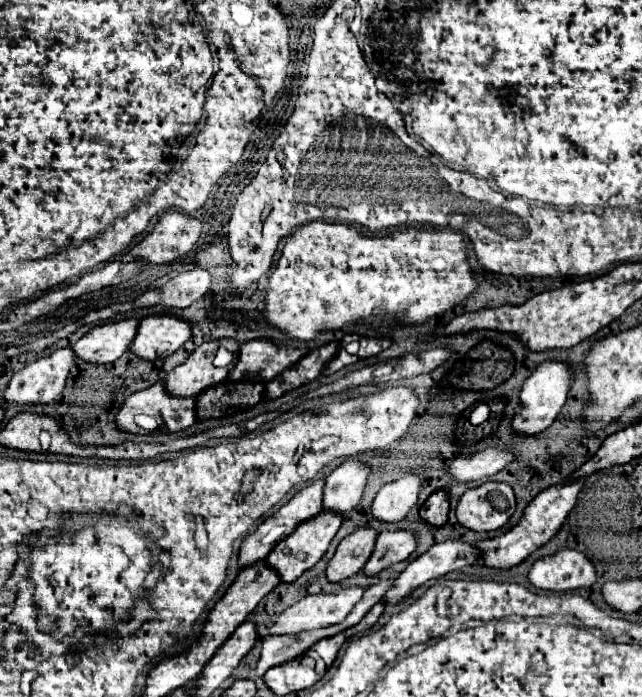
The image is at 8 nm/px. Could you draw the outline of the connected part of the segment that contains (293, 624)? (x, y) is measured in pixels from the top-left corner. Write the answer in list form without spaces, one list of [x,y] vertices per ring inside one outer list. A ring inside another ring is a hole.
[[[343,588],[337,594],[307,596],[289,606],[269,628],[269,634],[293,634],[301,630],[315,630],[339,624],[345,620],[345,616],[351,612],[361,596],[363,588]]]

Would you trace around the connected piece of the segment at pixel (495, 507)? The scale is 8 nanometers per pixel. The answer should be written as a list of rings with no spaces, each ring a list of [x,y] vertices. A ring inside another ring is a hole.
[[[483,482],[477,488],[469,488],[457,508],[455,516],[463,528],[475,532],[493,532],[503,528],[515,514],[515,494],[509,484]]]

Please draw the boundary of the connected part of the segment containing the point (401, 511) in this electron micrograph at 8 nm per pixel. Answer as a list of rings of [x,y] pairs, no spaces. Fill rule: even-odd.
[[[405,474],[405,478],[385,484],[373,500],[371,516],[379,522],[389,522],[389,524],[405,520],[411,506],[417,502],[419,488],[421,488],[421,478],[417,474]]]

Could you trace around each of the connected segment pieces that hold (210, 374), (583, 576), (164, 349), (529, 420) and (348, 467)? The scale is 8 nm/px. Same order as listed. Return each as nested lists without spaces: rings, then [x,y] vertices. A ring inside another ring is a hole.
[[[211,340],[201,344],[195,352],[191,352],[183,364],[173,368],[163,378],[167,392],[171,396],[189,398],[189,396],[201,394],[205,388],[211,388],[213,384],[225,382],[231,366],[225,366],[225,368],[213,366],[213,358],[219,346],[221,346],[219,340]]]
[[[561,550],[555,556],[541,558],[529,570],[529,582],[551,592],[589,588],[595,580],[593,564],[577,550]]]
[[[147,316],[137,328],[129,350],[143,360],[157,360],[179,350],[191,336],[191,324],[177,316]]]
[[[543,362],[541,366],[537,366],[537,370],[525,380],[521,388],[521,394],[519,394],[521,408],[515,410],[515,416],[511,422],[511,434],[535,436],[547,430],[557,418],[559,410],[563,408],[571,382],[573,382],[573,376],[571,376],[571,368],[567,362]]]
[[[351,458],[339,468],[335,468],[325,478],[323,510],[337,514],[351,512],[361,500],[369,472],[371,468],[361,464],[357,458]]]

